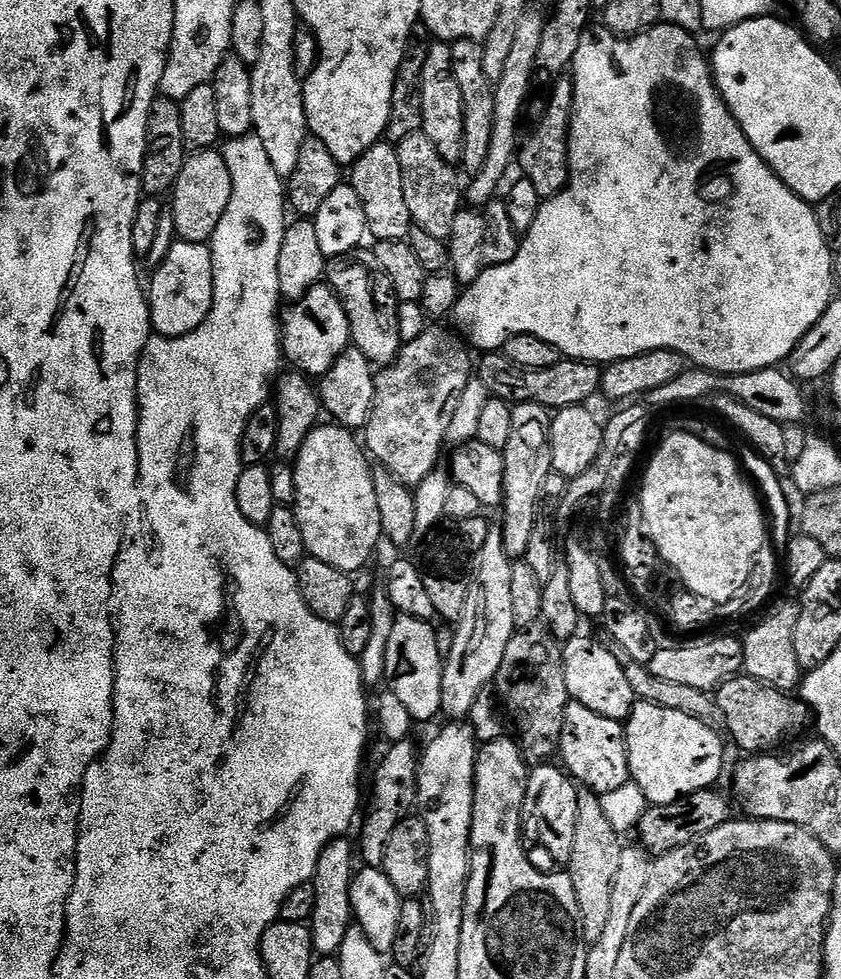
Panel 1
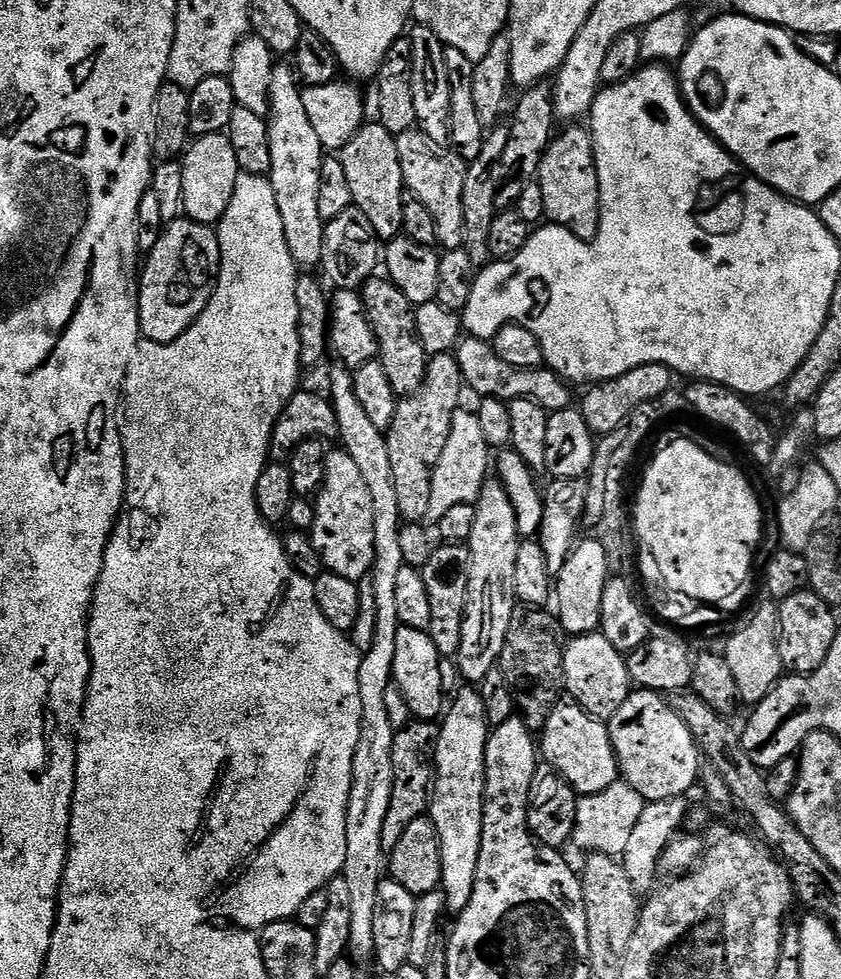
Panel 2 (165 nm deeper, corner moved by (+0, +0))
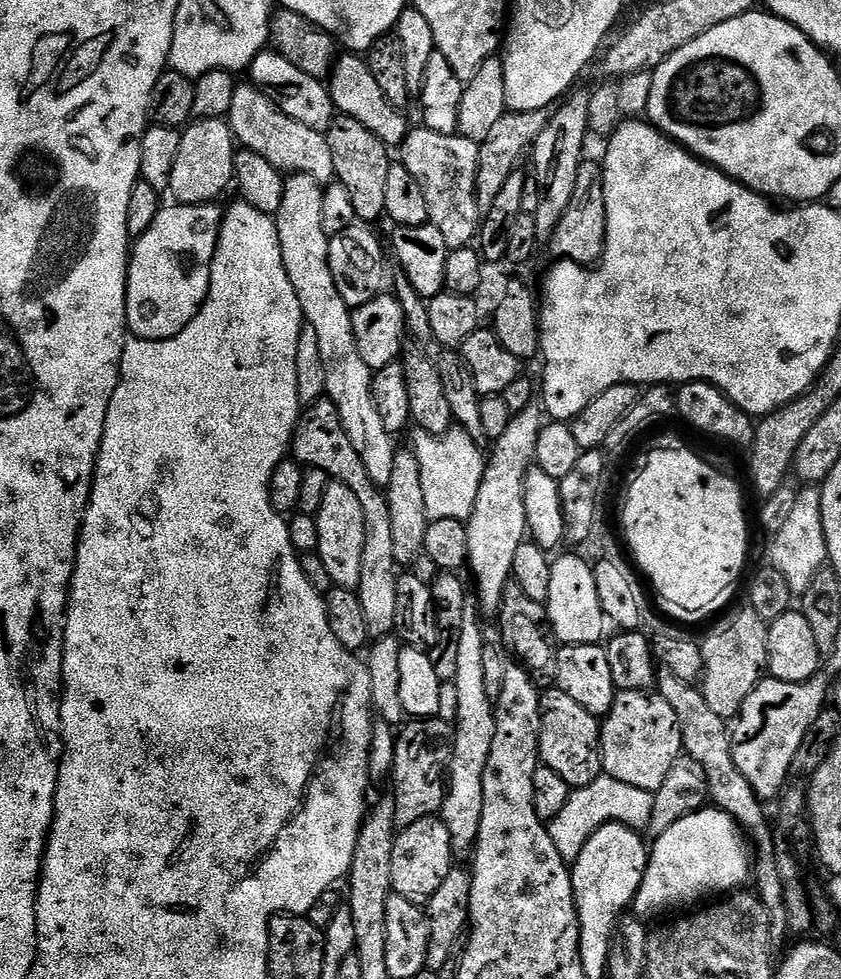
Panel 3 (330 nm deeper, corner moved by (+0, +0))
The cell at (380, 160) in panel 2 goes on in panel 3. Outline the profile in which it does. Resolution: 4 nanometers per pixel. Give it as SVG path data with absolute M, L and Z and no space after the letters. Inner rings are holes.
M337 115L326 135L330 154L334 158L335 179L342 186L346 186L346 191L354 202L357 221L372 222L368 220L381 219L386 210L386 178L389 177L390 166L394 163L393 157L388 157L391 156L390 150L381 140L374 138L374 134L370 134L370 130L366 130L366 126L362 126L362 122L354 122L354 118L349 116Z

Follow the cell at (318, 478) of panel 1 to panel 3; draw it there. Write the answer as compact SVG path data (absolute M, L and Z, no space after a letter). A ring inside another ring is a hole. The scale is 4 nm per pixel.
M329 483L315 518L318 526L316 552L326 565L333 585L354 590L358 586L358 578L362 578L362 546L366 546L366 518L362 514L362 502L358 502L350 486Z

